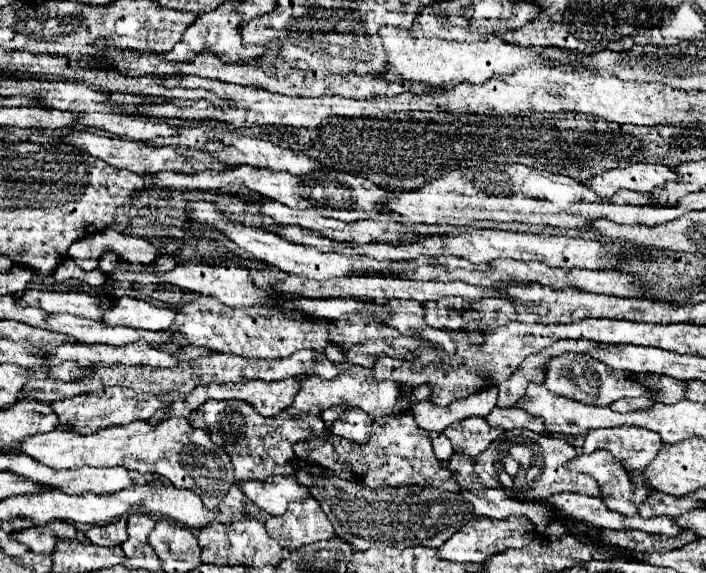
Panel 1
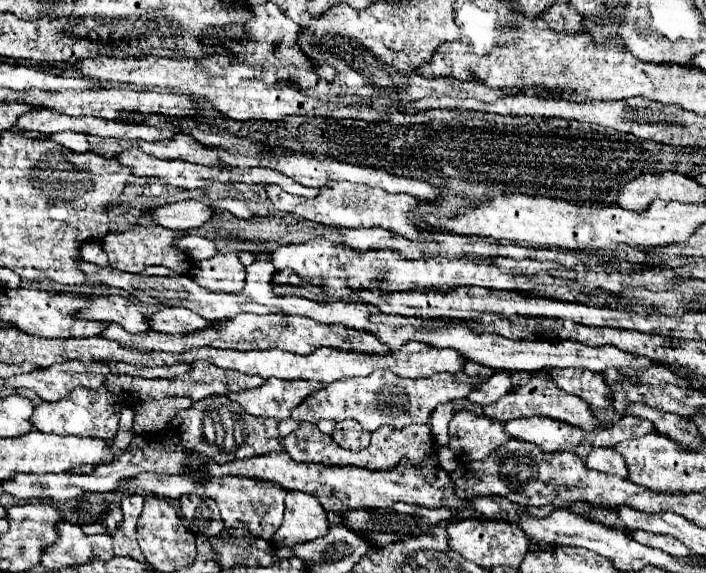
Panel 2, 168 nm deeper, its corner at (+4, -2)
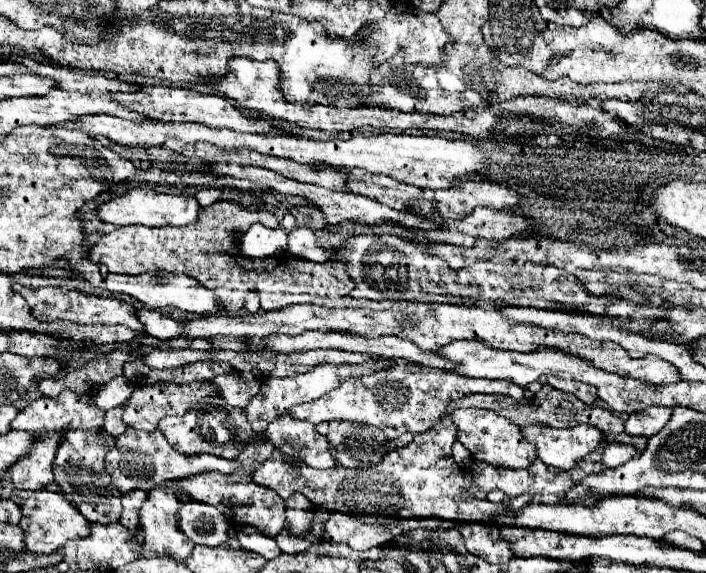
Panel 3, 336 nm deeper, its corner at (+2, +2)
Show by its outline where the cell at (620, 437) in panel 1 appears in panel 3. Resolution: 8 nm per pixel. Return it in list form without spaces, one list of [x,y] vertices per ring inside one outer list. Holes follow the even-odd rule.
[[[647,407],[645,411],[627,417],[625,433],[653,437],[665,427],[665,423],[671,419],[671,415],[673,415],[671,407]]]

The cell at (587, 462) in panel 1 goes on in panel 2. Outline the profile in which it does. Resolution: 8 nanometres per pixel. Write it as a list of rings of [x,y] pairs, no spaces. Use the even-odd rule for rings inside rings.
[[[593,449],[585,461],[585,465],[589,469],[607,473],[607,475],[617,475],[621,479],[625,479],[625,459],[621,459],[621,455],[613,449]]]

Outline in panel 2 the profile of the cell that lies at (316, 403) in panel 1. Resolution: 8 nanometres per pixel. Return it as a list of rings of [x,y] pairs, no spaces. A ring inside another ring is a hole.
[[[373,371],[369,377],[345,379],[341,383],[329,383],[323,389],[309,395],[305,401],[293,409],[291,417],[295,421],[313,421],[319,419],[355,419],[363,423],[365,431],[375,431],[381,425],[405,427],[411,423],[427,423],[429,413],[439,405],[453,399],[467,397],[473,387],[465,383],[453,383],[449,373],[437,373],[427,379],[403,379],[389,371]]]

